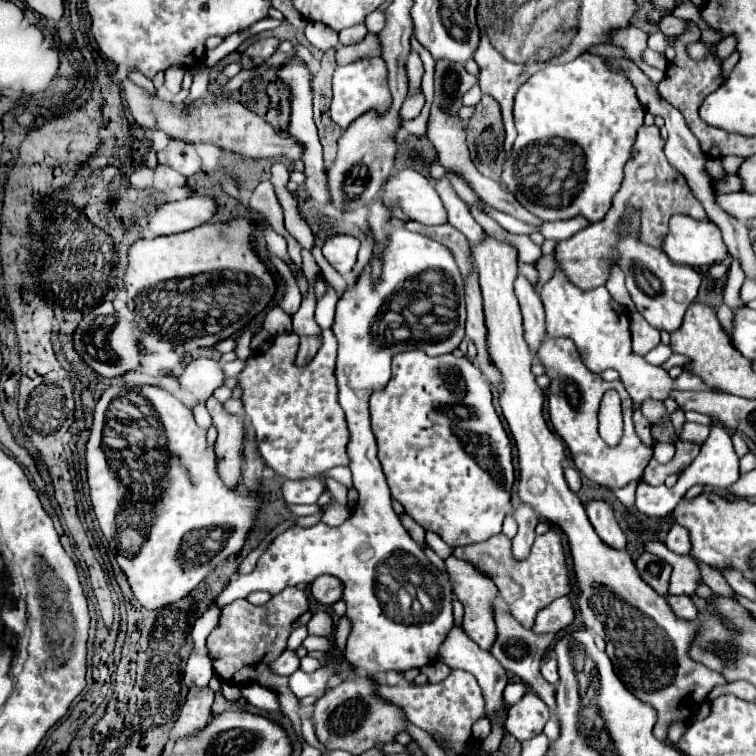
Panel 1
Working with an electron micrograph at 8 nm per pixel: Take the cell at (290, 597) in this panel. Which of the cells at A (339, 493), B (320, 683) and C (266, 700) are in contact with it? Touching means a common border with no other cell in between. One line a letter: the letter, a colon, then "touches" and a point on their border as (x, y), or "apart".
A: apart
B: touches (291, 690)
C: touches (265, 688)

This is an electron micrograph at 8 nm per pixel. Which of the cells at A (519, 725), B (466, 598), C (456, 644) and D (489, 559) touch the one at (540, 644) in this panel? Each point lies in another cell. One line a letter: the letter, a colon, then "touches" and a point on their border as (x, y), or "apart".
A: touches (541, 699)
B: touches (494, 623)
C: touches (498, 660)
D: touches (512, 615)

